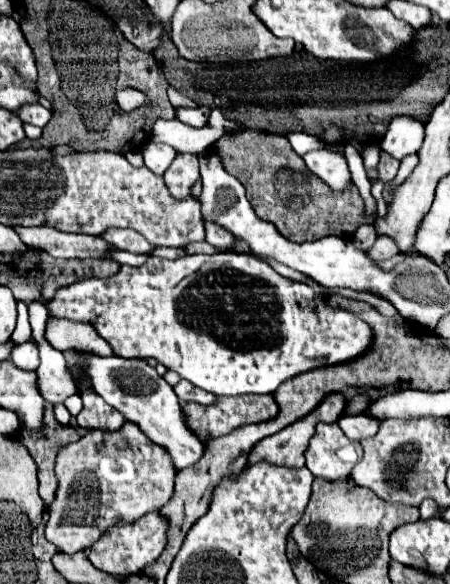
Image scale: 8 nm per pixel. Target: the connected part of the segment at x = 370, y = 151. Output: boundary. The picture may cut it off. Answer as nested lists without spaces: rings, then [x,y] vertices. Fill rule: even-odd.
[[[367,146],[367,148],[365,148],[365,152],[363,152],[365,168],[375,168],[375,166],[377,166],[377,162],[379,162],[379,152],[381,152],[379,146]]]

